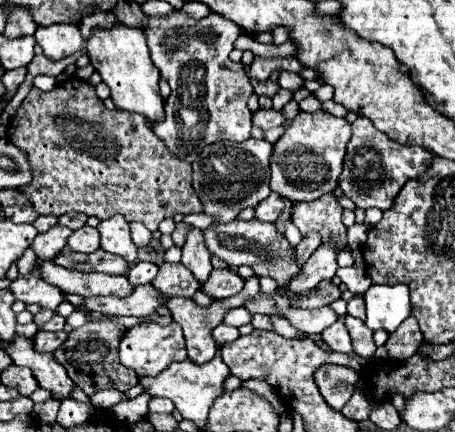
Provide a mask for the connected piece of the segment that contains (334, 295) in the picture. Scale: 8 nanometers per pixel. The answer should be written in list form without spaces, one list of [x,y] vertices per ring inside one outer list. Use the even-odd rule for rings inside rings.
[[[324,280],[324,282],[320,282],[320,290],[318,292],[314,292],[308,298],[302,298],[298,304],[296,304],[294,296],[296,294],[290,292],[290,304],[292,306],[300,306],[300,308],[320,308],[320,306],[328,306],[330,302],[338,300],[340,298],[340,290],[330,280]]]

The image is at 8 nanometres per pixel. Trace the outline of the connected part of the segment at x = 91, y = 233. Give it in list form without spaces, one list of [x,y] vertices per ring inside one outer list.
[[[82,226],[78,230],[72,232],[72,236],[68,238],[68,248],[74,250],[74,252],[94,252],[100,248],[100,236],[98,236],[98,230],[92,228],[92,226]]]

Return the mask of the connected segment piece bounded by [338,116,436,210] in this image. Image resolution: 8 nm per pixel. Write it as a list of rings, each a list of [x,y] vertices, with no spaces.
[[[358,118],[352,124],[352,138],[348,142],[348,152],[344,158],[344,170],[340,174],[340,184],[338,188],[342,190],[344,196],[348,196],[358,208],[378,208],[378,210],[388,210],[394,204],[394,198],[398,196],[398,192],[402,190],[402,186],[412,180],[412,178],[420,178],[424,172],[428,172],[428,168],[432,166],[432,160],[436,156],[432,152],[428,152],[422,146],[404,146],[398,144],[394,140],[390,140],[386,134],[382,134],[380,130],[374,128],[374,124],[368,118]]]

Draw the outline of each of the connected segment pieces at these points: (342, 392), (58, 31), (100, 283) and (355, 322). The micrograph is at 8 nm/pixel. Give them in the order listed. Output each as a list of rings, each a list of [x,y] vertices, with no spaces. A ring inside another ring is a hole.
[[[324,364],[322,368],[316,370],[314,380],[316,380],[324,400],[334,410],[342,410],[342,406],[356,392],[356,380],[360,380],[360,374],[348,366]]]
[[[52,24],[48,28],[38,28],[34,38],[50,60],[62,60],[84,48],[80,30],[74,24]]]
[[[42,260],[38,264],[42,280],[58,286],[62,292],[80,296],[128,296],[134,286],[130,286],[126,276],[112,276],[100,272],[78,272],[54,264],[54,260]]]
[[[350,314],[338,316],[338,320],[344,322],[344,326],[348,328],[350,336],[352,336],[352,344],[354,344],[354,352],[358,356],[362,356],[364,360],[372,358],[372,354],[376,352],[376,344],[372,340],[372,330],[366,328],[366,324],[360,318],[354,318]]]

